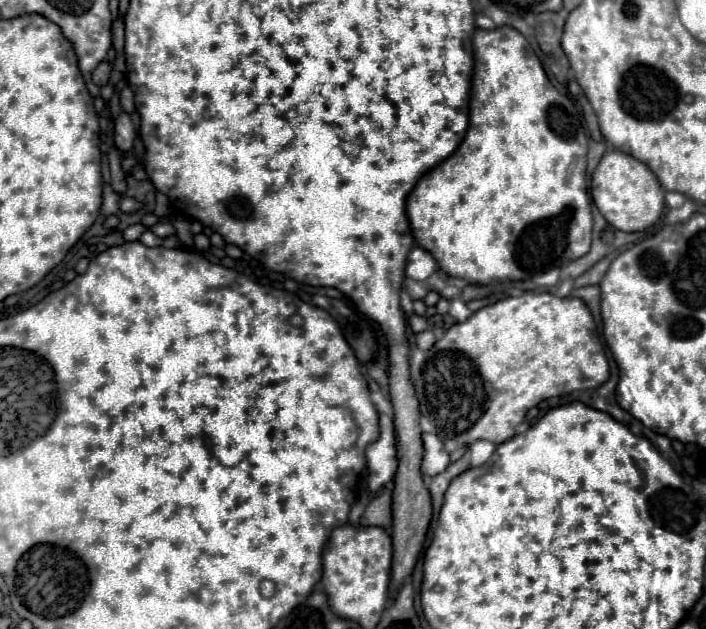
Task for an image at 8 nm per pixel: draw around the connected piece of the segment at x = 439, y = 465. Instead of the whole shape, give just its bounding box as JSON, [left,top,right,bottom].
[421,434,449,476]

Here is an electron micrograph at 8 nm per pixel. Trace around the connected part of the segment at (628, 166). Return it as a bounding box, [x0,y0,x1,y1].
[591,150,665,232]

